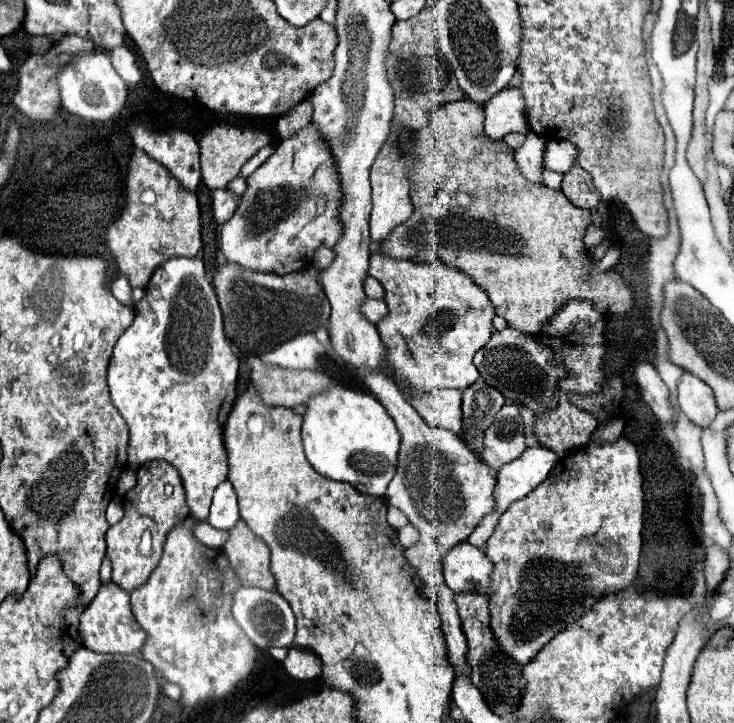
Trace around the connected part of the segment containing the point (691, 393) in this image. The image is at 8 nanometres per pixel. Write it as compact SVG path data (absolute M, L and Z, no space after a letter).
M684 372L678 382L678 406L690 422L702 428L710 424L718 412L718 406L708 384L696 380L696 376L688 372Z

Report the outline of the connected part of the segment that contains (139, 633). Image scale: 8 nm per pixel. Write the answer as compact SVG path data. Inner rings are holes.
M110 582L108 586L100 586L100 592L92 600L92 604L80 614L80 638L84 640L84 648L92 652L108 652L108 654L140 654L146 644L146 632L136 622L130 610L130 596Z

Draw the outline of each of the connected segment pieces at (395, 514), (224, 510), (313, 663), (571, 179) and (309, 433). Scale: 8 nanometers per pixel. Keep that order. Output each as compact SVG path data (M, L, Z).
M388 506L388 524L390 524L394 530L400 530L402 526L408 524L408 518L406 518L396 506Z
M224 480L214 490L214 500L212 500L212 506L210 506L210 514L234 514L234 518L240 518L238 508L236 508L236 492L234 492L232 484L228 484L228 480Z
M290 648L284 660L284 670L296 680L312 680L320 676L320 660L308 650Z
M572 166L564 174L562 192L574 206L580 206L580 208L594 210L600 202L600 198L596 196L596 188L592 188L592 178L580 166Z
M340 384L310 396L302 422L302 442L308 462L326 478L352 484L358 492L382 498L396 474L400 434L384 406L370 394Z

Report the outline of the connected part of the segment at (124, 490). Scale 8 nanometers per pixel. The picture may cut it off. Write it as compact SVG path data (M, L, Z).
M126 470L126 472L120 476L120 482L118 482L118 494L124 496L124 494L128 494L134 486L136 486L136 470Z

